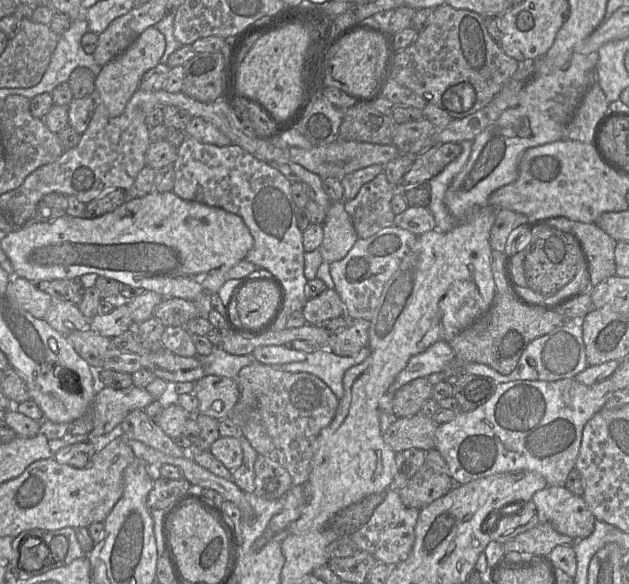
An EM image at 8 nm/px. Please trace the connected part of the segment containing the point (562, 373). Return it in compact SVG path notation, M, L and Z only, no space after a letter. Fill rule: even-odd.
M571 321L530 342L521 355L516 368L508 375L502 375L491 367L479 363L470 363L461 371L468 374L489 377L496 384L499 384L516 380L557 381L571 379L587 367L588 363L581 323L580 321Z

